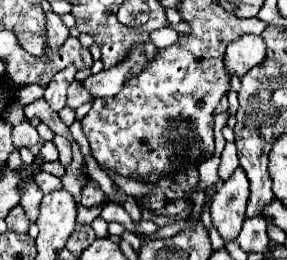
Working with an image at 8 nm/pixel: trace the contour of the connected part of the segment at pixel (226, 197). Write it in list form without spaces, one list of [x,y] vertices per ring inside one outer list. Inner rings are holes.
[[[240,167],[214,195],[210,205],[210,215],[214,227],[218,229],[224,241],[234,241],[238,237],[244,221],[248,195],[250,195],[248,177]]]

